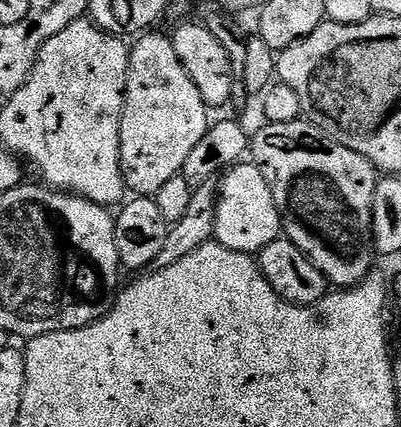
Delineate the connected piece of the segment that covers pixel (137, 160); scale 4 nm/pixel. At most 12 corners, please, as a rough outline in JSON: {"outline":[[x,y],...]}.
{"outline":[[174,39],[130,45],[123,183],[154,198],[213,120]]}

